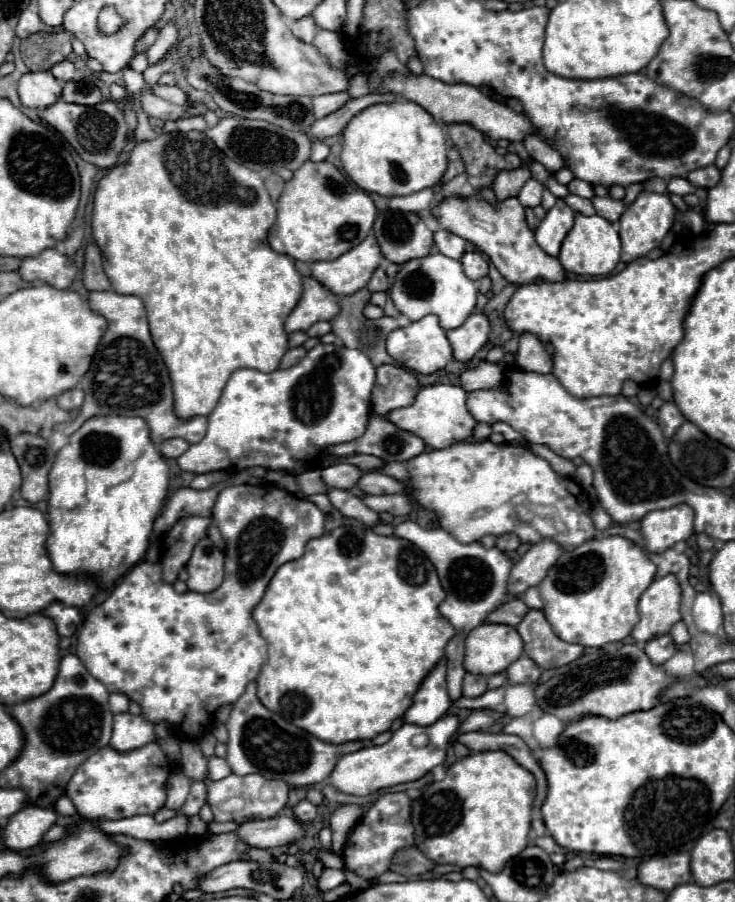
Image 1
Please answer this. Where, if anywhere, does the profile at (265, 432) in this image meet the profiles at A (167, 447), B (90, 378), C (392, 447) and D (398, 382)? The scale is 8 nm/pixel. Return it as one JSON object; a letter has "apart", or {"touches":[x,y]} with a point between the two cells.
{"A":{"touches":[184,451]},"B":{"touches":[204,433]},"C":{"touches":[349,440]},"D":{"touches":[371,391]}}

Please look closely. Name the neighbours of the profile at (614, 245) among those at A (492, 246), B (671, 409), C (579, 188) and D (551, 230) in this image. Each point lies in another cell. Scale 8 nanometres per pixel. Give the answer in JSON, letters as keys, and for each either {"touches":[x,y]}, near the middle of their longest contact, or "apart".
{"A":{"touches":[563,266]},"B":"apart","C":"apart","D":{"touches":[566,234]}}

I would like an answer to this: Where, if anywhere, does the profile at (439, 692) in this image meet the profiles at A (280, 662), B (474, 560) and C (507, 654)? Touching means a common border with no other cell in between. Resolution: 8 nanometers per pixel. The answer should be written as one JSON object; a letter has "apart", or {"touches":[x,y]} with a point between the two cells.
{"A":{"touches":[420,685]},"B":{"touches":[445,680]},"C":"apart"}

